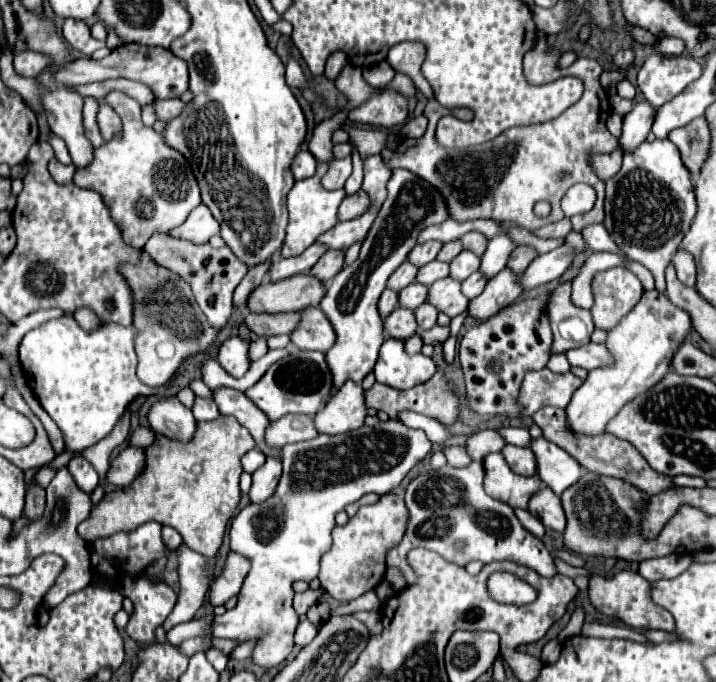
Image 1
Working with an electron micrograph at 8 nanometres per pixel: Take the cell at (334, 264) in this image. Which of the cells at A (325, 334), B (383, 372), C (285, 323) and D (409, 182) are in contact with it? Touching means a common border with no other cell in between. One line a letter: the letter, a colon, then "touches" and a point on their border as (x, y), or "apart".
A: apart
B: apart
C: apart
D: touches (334, 276)

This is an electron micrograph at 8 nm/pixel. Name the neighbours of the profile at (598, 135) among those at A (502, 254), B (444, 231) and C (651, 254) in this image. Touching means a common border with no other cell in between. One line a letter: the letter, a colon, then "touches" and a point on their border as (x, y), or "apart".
A: touches (511, 221)
B: touches (463, 220)
C: touches (603, 201)

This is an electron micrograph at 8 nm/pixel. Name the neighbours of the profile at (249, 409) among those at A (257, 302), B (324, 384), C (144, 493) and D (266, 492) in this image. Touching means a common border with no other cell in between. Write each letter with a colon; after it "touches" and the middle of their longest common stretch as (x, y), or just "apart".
A: apart
B: touches (258, 406)
C: touches (241, 426)
D: touches (274, 457)

